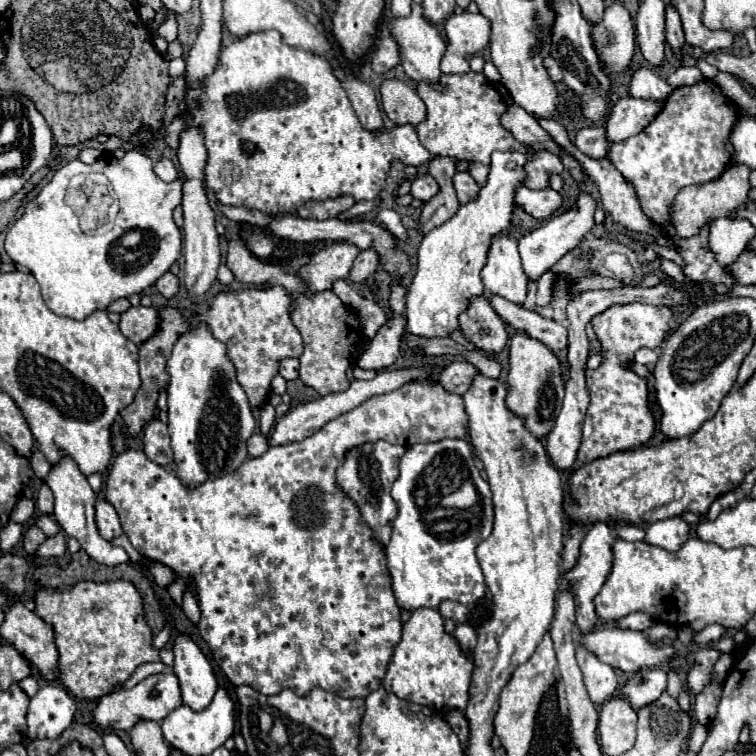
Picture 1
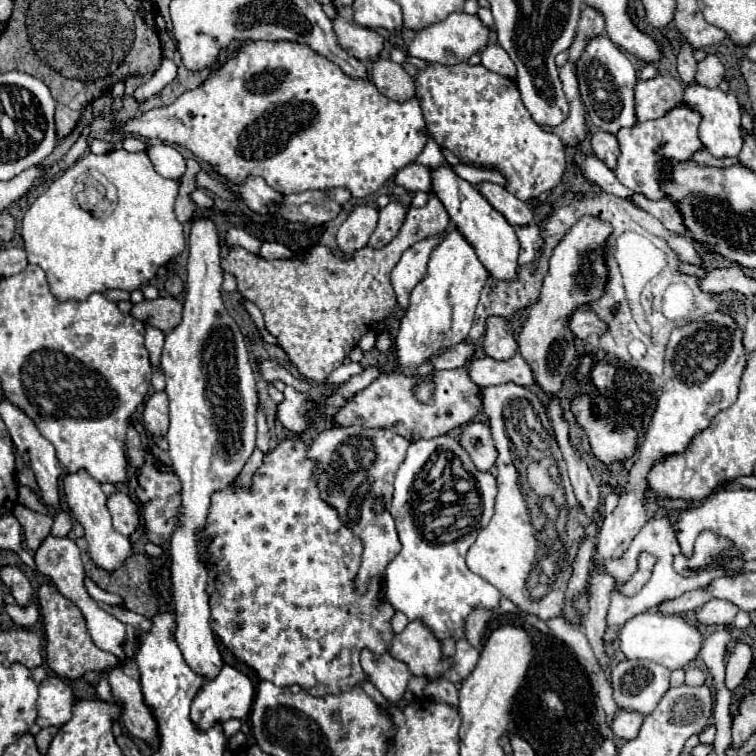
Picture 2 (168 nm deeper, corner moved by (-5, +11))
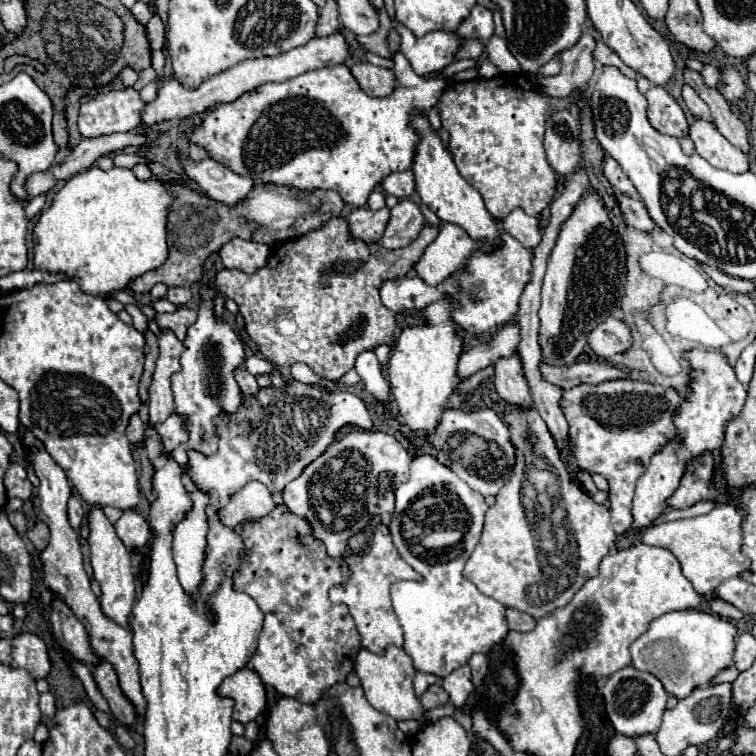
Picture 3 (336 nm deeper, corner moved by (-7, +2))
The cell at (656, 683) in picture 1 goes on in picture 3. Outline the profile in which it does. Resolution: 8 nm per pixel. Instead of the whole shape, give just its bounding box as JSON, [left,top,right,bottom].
[603,666,667,738]

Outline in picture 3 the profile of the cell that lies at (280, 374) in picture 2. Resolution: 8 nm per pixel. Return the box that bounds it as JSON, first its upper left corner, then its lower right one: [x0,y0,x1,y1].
[243,356,275,376]

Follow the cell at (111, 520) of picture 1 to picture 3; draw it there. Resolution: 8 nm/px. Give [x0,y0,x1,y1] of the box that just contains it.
[115,510,151,548]

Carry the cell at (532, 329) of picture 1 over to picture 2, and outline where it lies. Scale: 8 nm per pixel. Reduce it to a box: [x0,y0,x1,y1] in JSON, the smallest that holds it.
[569,307,605,339]

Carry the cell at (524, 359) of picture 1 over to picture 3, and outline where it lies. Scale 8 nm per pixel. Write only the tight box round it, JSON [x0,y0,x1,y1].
[539,190,625,364]

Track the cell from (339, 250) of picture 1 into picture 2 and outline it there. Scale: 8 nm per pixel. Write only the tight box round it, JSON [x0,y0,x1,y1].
[337,205,377,257]

